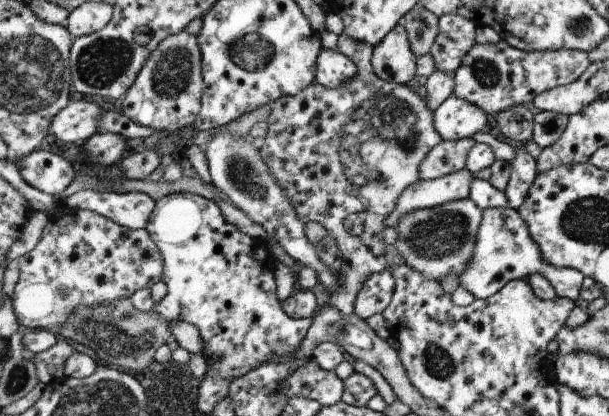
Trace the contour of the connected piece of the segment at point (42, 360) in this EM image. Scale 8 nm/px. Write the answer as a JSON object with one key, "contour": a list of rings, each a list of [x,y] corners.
{"contour":[[[60,338],[53,348],[34,355],[33,362],[42,382],[49,384],[65,377],[66,360],[74,353],[70,344],[70,341]]]}

